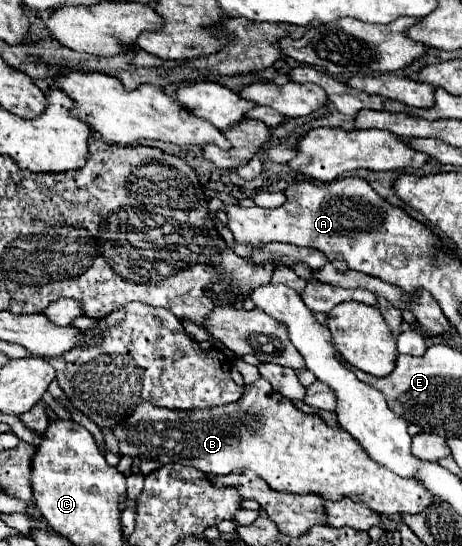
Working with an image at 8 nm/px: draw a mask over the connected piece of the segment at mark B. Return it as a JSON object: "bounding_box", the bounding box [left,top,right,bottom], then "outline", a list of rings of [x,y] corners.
{"bounding_box":[121,378,441,516],"outline":[[[259,378],[257,382],[245,386],[245,394],[241,396],[239,402],[233,402],[233,404],[225,404],[225,406],[215,406],[215,408],[195,408],[195,410],[169,410],[169,408],[157,408],[149,402],[143,402],[141,406],[137,406],[137,410],[121,424],[121,454],[125,456],[131,456],[131,458],[141,458],[141,460],[159,460],[161,464],[169,464],[169,462],[181,462],[185,466],[193,466],[205,474],[229,474],[231,470],[255,470],[273,490],[277,492],[289,492],[289,494],[317,494],[317,496],[323,496],[323,498],[329,498],[329,500],[341,500],[341,498],[351,498],[353,502],[357,504],[365,504],[369,506],[371,510],[379,512],[379,514],[387,514],[387,516],[393,516],[393,514],[416,514],[423,512],[428,506],[434,503],[440,503],[441,500],[431,494],[423,487],[421,482],[417,482],[415,478],[401,478],[397,474],[393,474],[391,470],[385,470],[383,466],[377,466],[371,458],[365,458],[365,452],[357,446],[357,442],[353,442],[353,438],[349,438],[349,434],[345,434],[343,428],[339,426],[329,426],[323,418],[319,416],[307,416],[303,414],[301,410],[297,410],[291,400],[287,400],[285,396],[277,394],[269,382],[265,382],[265,378]]]}

